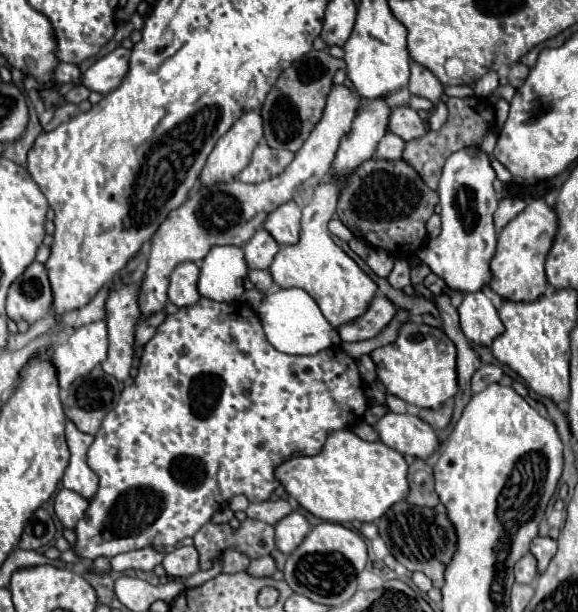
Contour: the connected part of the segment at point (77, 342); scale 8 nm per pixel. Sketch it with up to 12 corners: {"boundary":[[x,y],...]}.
{"boundary":[[105,320],[77,328],[55,346],[59,386],[107,358]]}

